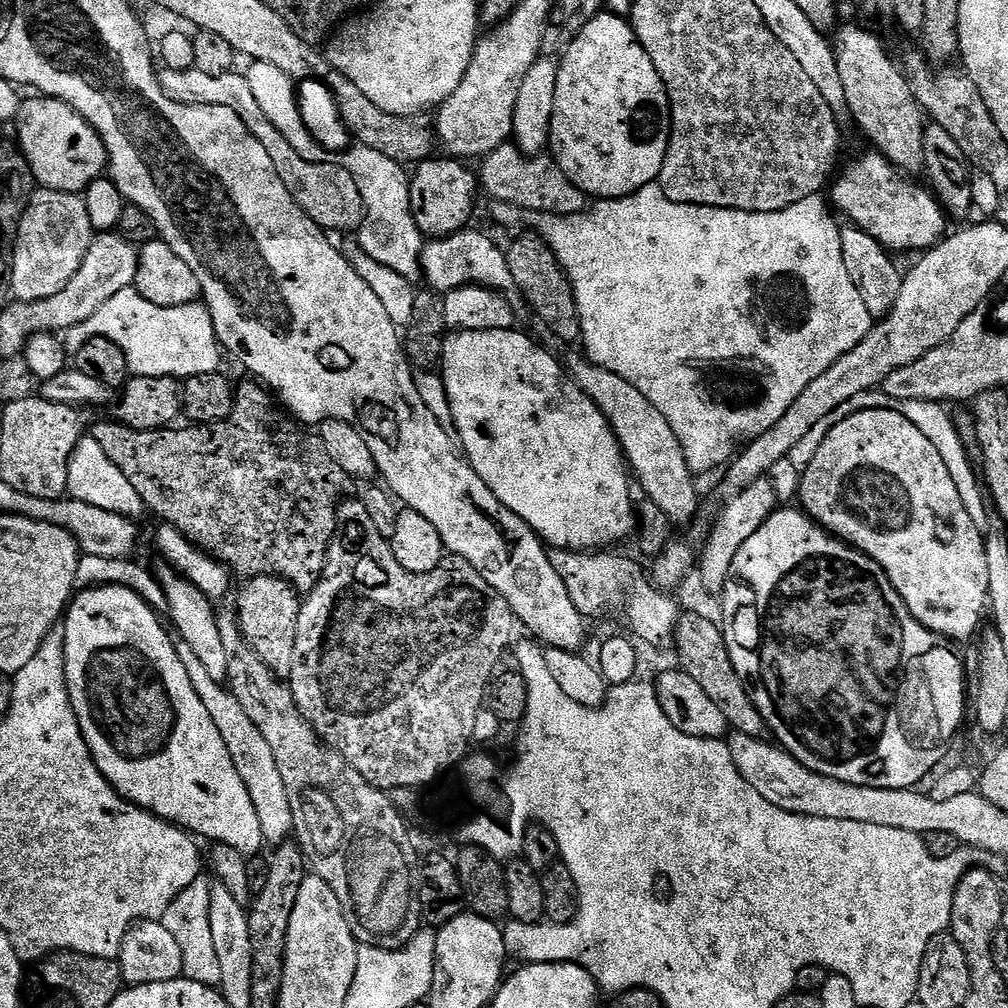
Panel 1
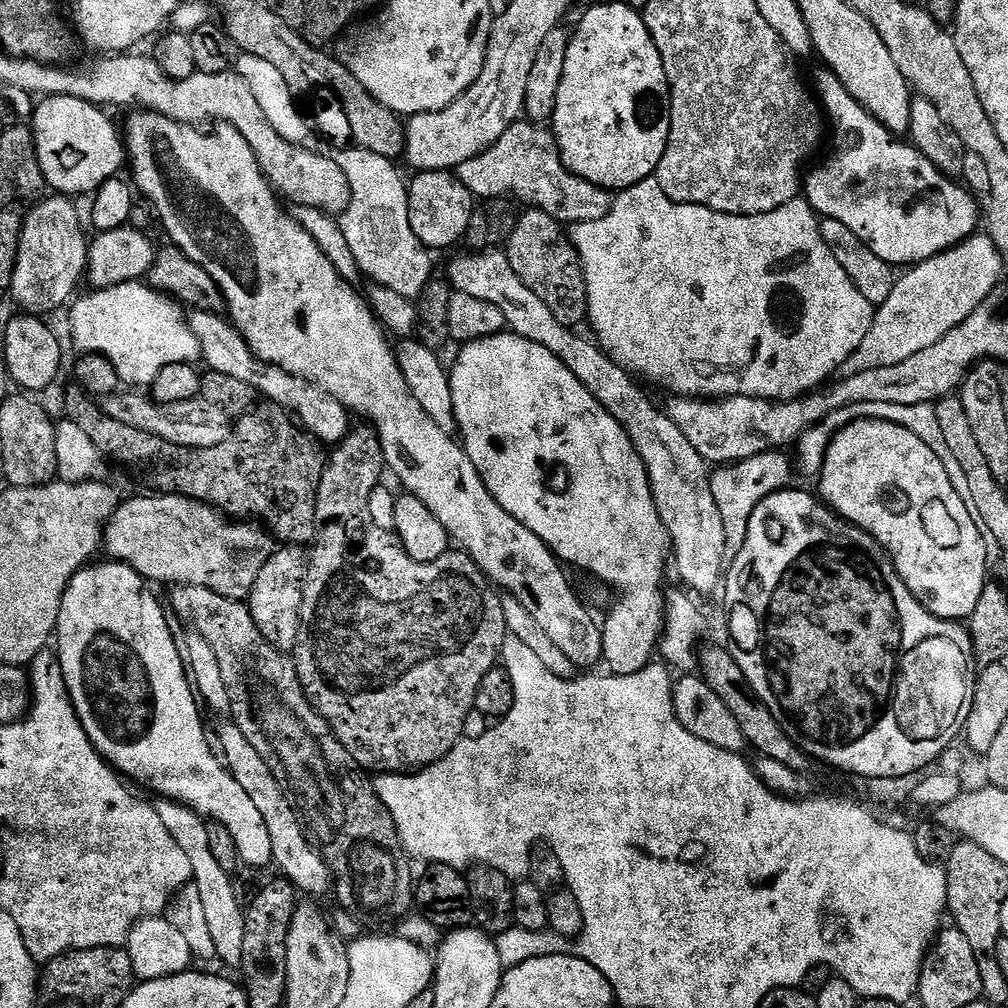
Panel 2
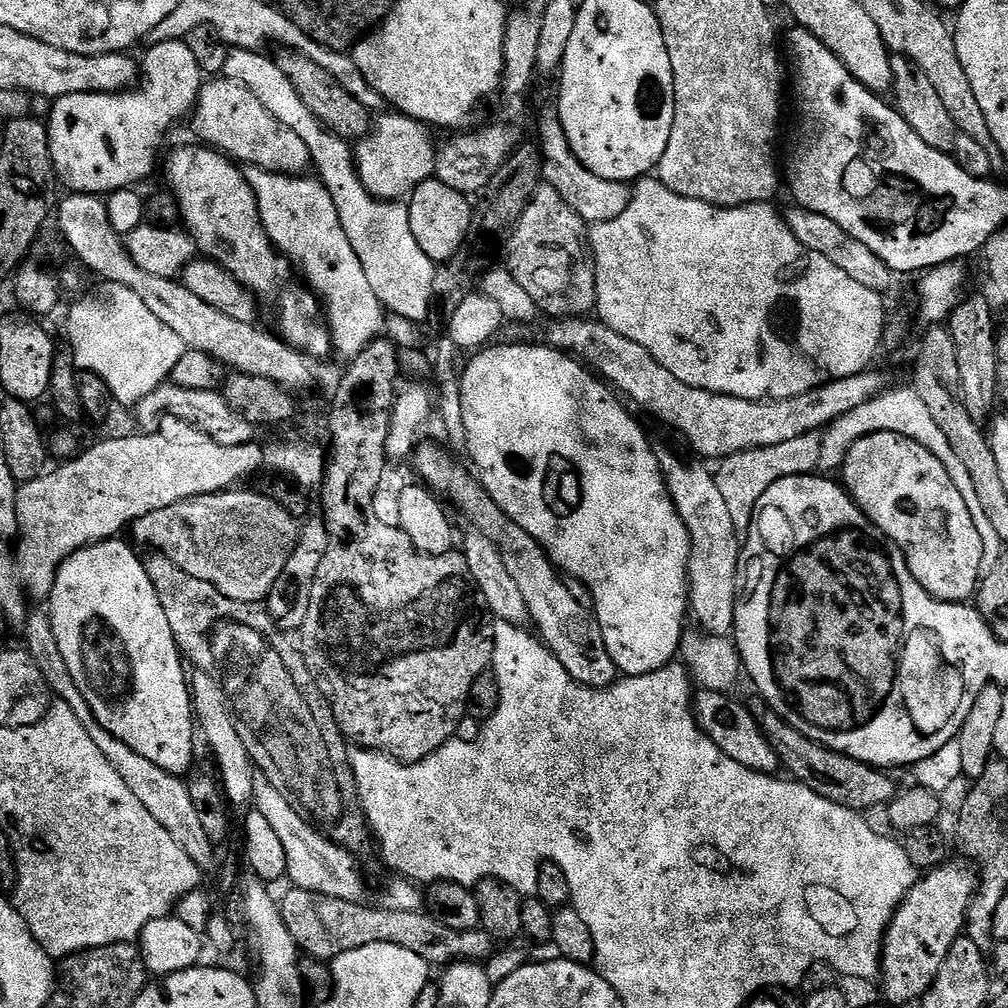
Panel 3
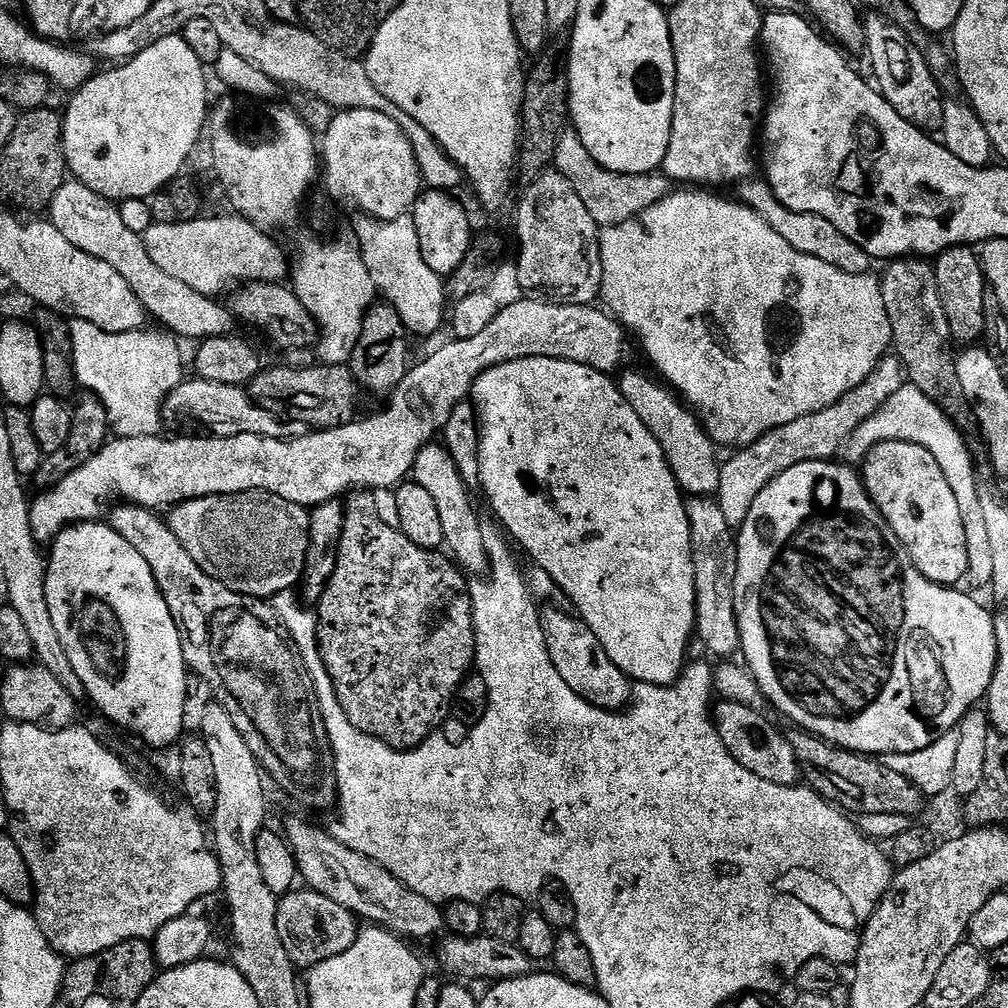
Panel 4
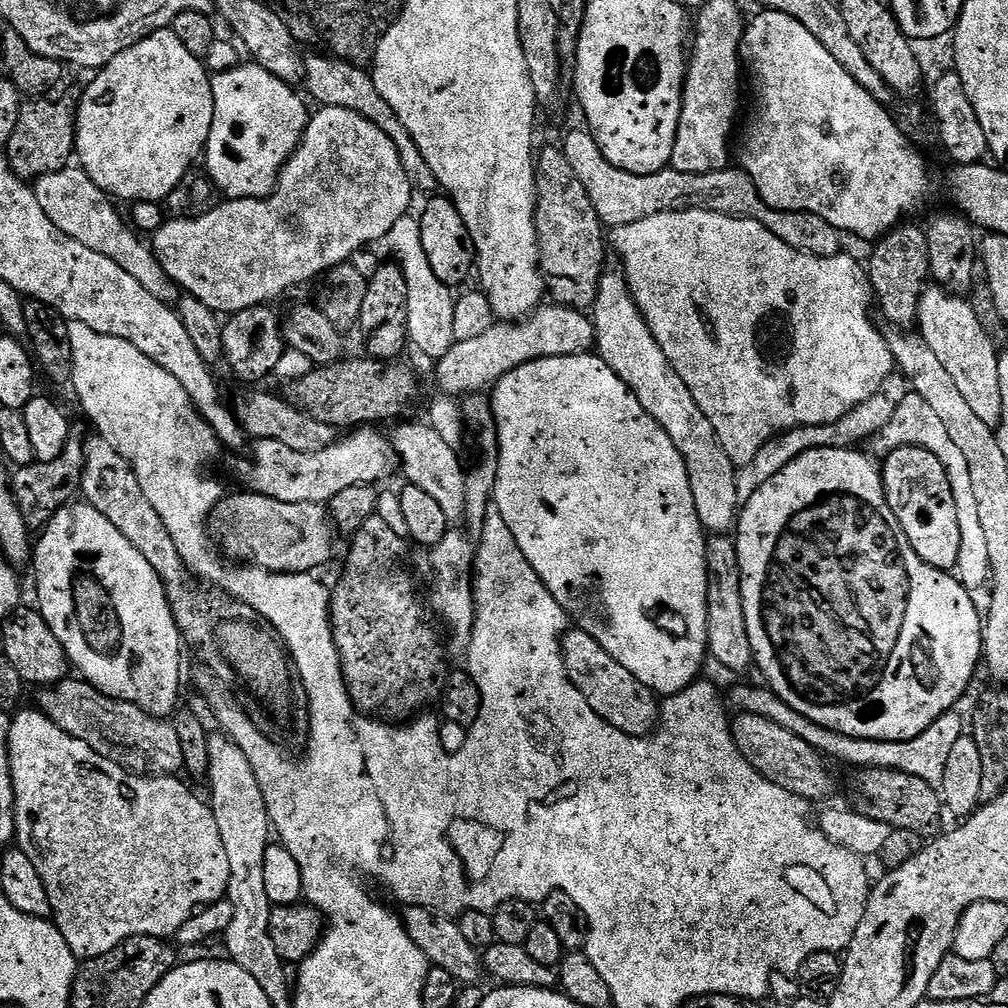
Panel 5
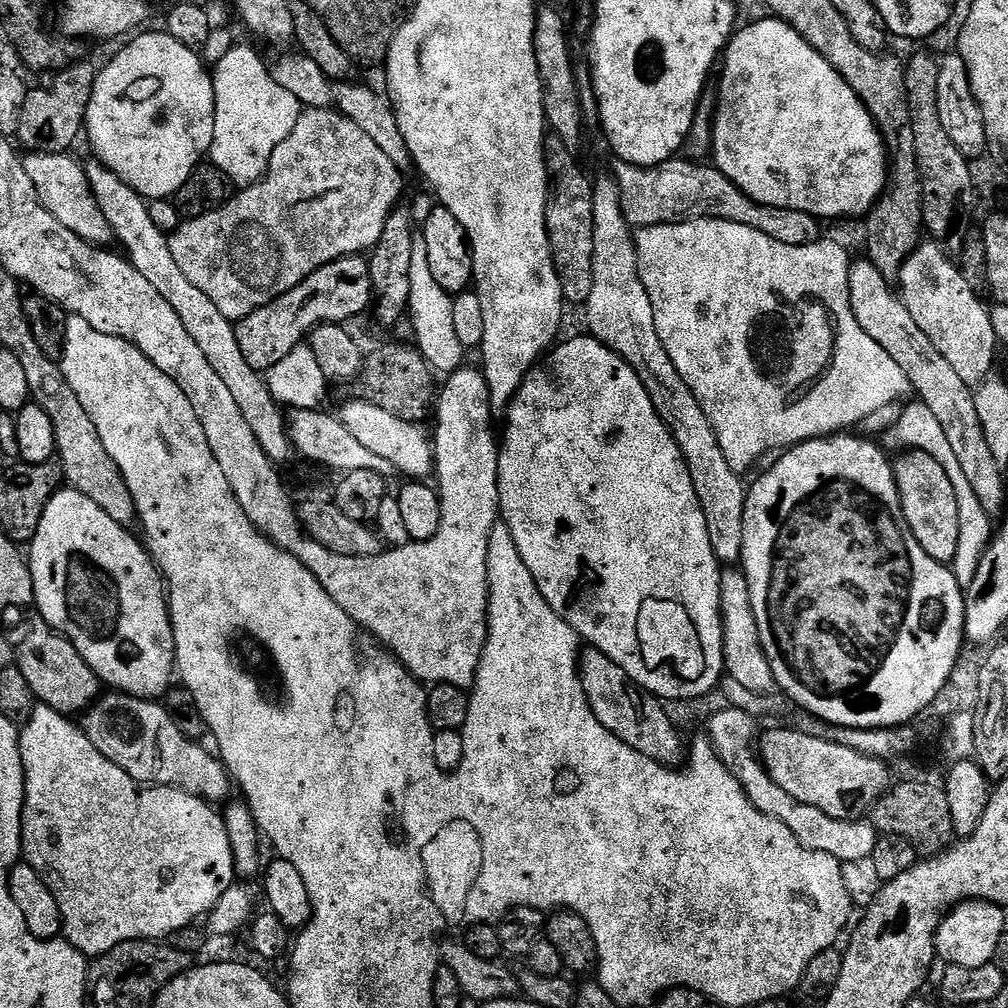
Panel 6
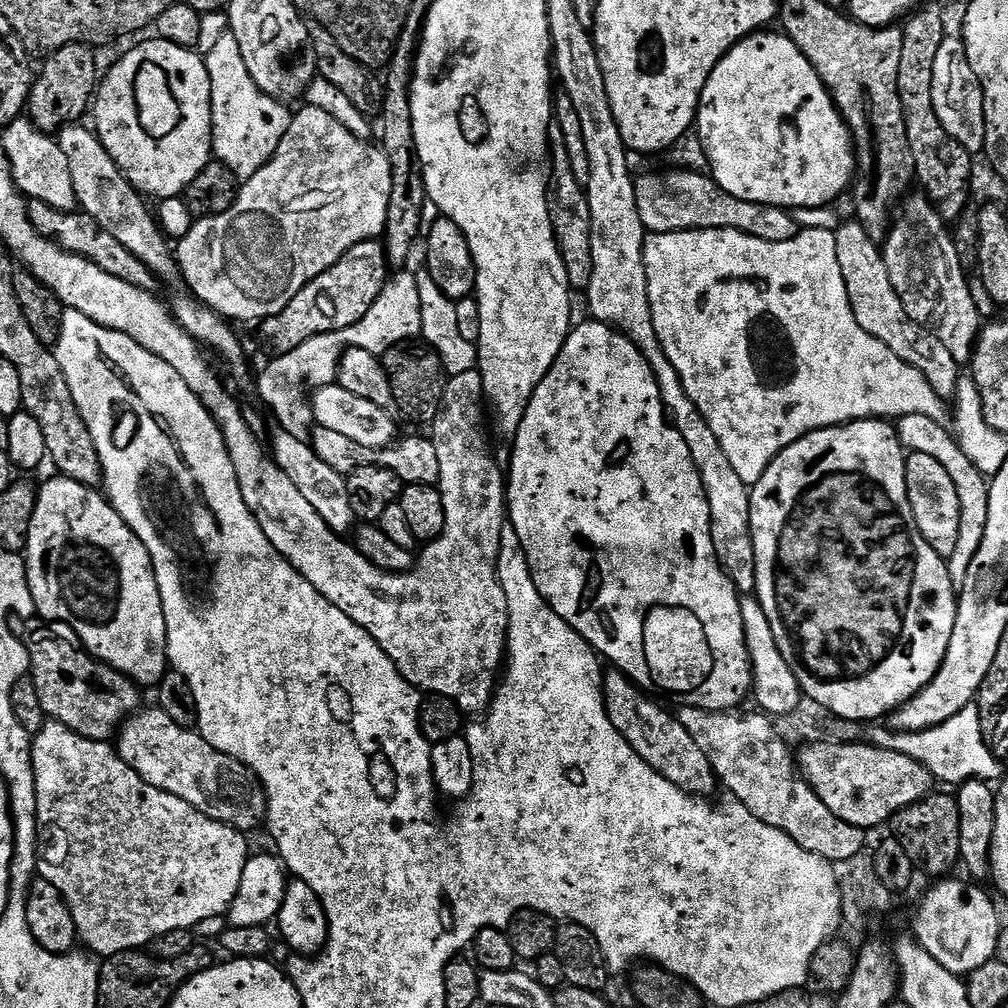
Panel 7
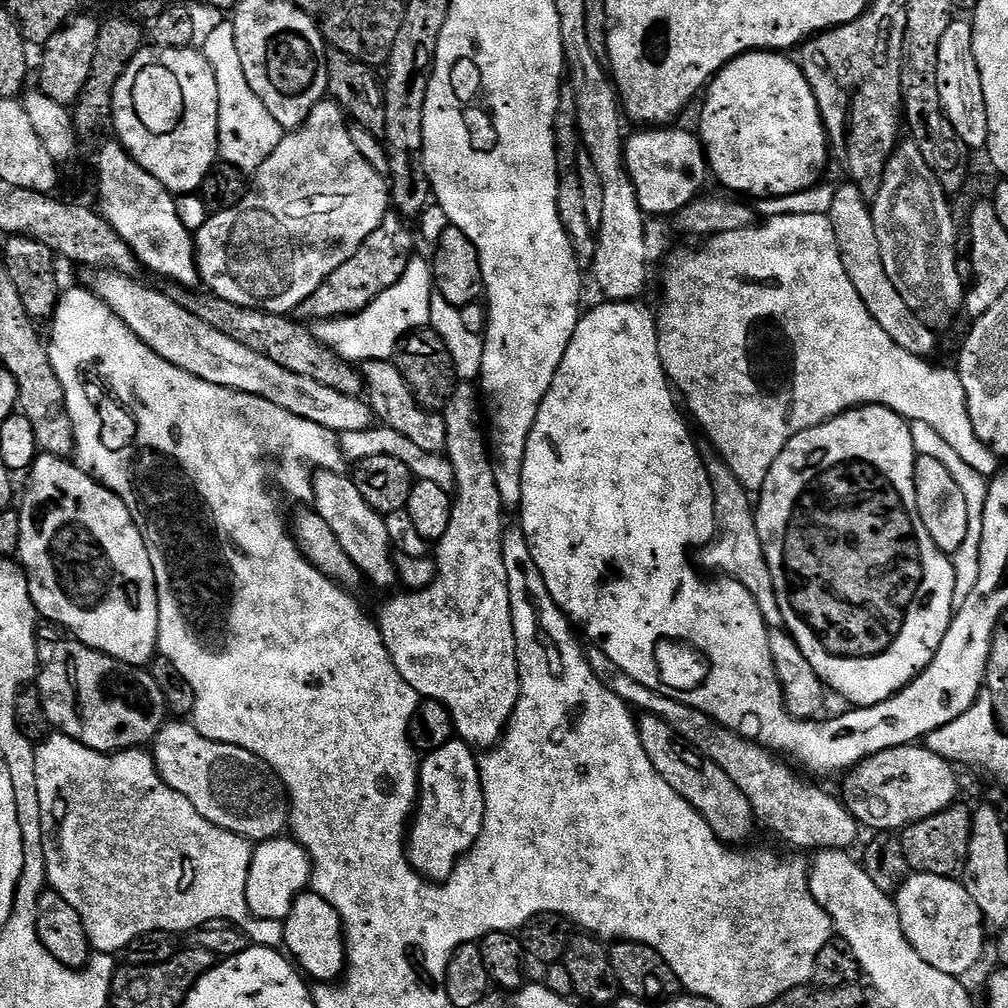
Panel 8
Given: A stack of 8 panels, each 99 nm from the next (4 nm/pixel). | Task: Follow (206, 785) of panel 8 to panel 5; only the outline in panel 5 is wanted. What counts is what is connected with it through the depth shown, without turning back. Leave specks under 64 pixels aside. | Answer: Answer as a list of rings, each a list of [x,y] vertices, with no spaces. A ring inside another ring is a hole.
[[[65,678],[51,686],[39,689],[39,711],[50,718],[66,734],[78,738],[78,742],[86,742],[94,754],[102,754],[110,762],[122,766],[127,772],[137,776],[170,776],[179,773],[184,767],[182,746],[178,746],[178,734],[174,734],[174,726],[167,719],[152,716],[146,710],[134,706],[125,700],[115,700],[102,694],[92,684],[83,678]]]

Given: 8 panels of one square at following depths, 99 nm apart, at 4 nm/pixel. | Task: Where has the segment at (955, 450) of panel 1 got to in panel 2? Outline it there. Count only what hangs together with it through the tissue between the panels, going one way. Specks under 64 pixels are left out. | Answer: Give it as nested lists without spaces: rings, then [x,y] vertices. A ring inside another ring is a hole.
[[[862,402],[861,404],[851,404],[845,408],[834,410],[832,414],[822,418],[822,422],[818,422],[806,429],[799,440],[796,441],[794,445],[794,451],[796,451],[796,454],[794,453],[795,471],[799,474],[801,472],[804,476],[819,477],[824,465],[824,455],[830,446],[830,442],[838,432],[841,432],[846,426],[850,426],[856,420],[885,420],[886,422],[894,422],[898,426],[918,434],[918,438],[922,438],[922,442],[926,442],[926,446],[930,446],[930,450],[934,450],[934,454],[938,454],[942,466],[946,466],[946,474],[950,474],[950,482],[954,482],[954,490],[958,490],[958,498],[962,498],[962,502],[966,502],[966,511],[970,514],[970,518],[974,518],[974,526],[978,526],[978,534],[982,534],[982,543],[986,545],[986,558],[989,565],[999,565],[1000,547],[998,542],[994,539],[993,532],[986,526],[985,520],[980,517],[977,506],[973,501],[972,492],[969,489],[966,473],[961,469],[960,463],[955,460],[954,454],[950,454],[950,449],[946,447],[942,429],[938,426],[938,414],[932,404],[894,406],[890,402]]]

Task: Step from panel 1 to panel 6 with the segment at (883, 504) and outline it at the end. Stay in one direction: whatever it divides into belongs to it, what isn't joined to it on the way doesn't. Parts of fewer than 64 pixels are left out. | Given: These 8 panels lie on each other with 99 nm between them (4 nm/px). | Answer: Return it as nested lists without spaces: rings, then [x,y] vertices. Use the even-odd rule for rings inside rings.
[[[905,451],[897,455],[892,465],[892,473],[900,495],[899,515],[914,538],[940,564],[951,565],[958,550],[958,498],[957,489],[946,478],[946,470],[925,452]]]

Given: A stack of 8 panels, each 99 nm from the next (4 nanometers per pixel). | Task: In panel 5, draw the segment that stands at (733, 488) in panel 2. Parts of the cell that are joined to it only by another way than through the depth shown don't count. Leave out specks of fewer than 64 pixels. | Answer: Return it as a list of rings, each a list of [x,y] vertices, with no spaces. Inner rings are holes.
[[[893,374],[885,378],[878,386],[878,390],[874,390],[874,394],[870,394],[870,398],[866,398],[866,402],[854,406],[854,410],[847,412],[838,422],[796,427],[772,437],[760,448],[758,455],[750,465],[745,465],[737,471],[736,493],[739,499],[747,499],[761,483],[768,481],[794,458],[812,448],[852,448],[859,445],[856,443],[864,439],[864,441],[871,439],[885,428],[886,423],[890,422],[890,418],[894,416],[894,410],[898,410],[898,406],[902,406],[902,402],[909,395],[907,378]]]

